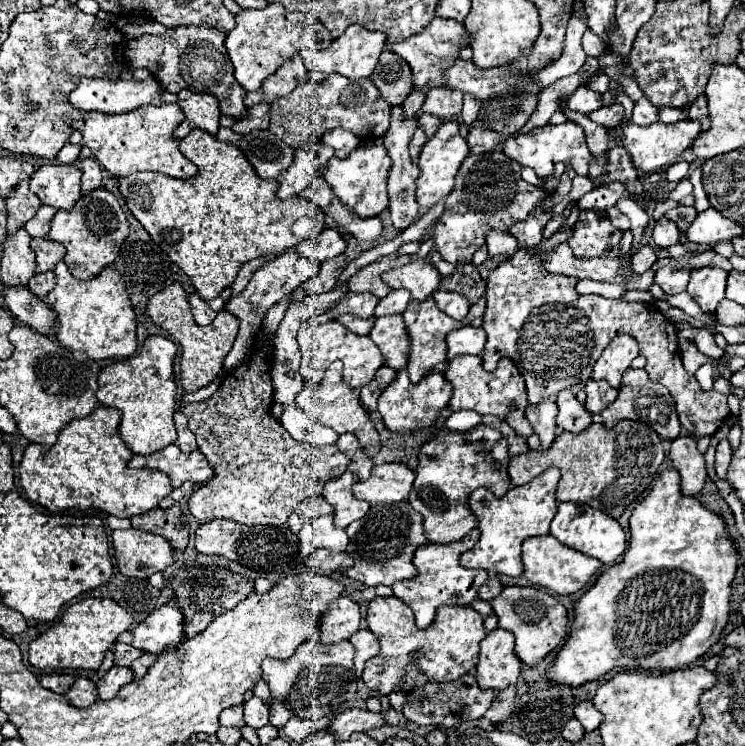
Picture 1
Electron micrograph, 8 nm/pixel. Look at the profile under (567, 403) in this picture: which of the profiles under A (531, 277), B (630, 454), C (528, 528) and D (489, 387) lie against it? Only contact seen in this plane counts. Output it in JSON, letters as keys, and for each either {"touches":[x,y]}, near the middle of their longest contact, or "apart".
{"A":{"touches":[563,389]},"B":{"touches":[576,432]},"C":"apart","D":"apart"}

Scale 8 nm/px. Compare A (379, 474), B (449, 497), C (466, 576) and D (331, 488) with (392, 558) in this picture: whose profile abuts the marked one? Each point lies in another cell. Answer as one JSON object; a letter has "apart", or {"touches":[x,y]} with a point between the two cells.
{"A":{"touches":[388,502]},"B":{"touches":[422,519]},"C":{"touches":[413,565]},"D":{"touches":[359,518]}}

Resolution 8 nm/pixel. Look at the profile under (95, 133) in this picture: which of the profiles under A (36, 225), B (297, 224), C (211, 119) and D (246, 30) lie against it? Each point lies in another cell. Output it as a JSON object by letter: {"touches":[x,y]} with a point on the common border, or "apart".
{"A":"apart","B":{"touches":[165,173]},"C":{"touches":[180,123]},"D":"apart"}

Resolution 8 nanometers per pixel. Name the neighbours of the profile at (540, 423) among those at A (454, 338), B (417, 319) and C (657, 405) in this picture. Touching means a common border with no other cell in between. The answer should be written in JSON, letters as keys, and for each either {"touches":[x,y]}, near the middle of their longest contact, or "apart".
{"A":"apart","B":"apart","C":"apart"}

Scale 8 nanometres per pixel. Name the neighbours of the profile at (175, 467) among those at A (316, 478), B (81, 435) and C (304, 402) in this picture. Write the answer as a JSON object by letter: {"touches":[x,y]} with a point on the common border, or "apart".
{"A":{"touches":[207,461]},"B":{"touches":[151,468]},"C":"apart"}

